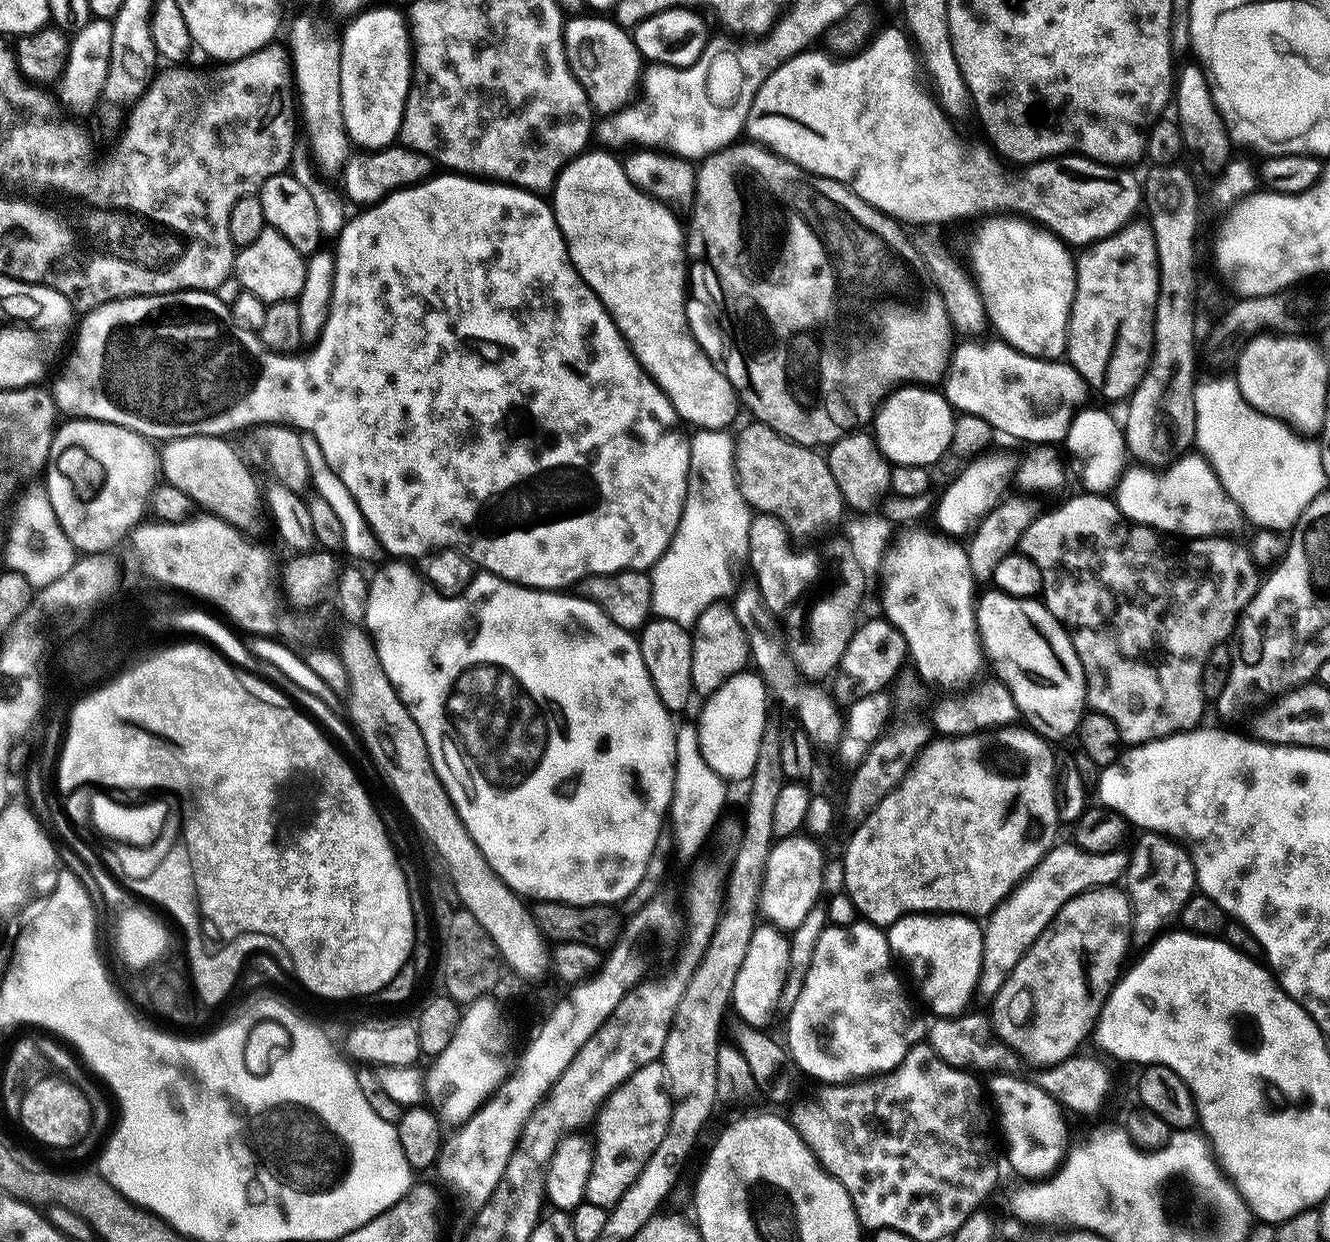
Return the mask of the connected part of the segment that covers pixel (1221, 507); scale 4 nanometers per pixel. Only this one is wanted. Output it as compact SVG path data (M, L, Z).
M1201 454L1176 457L1164 467L1125 467L1116 483L1114 499L1120 513L1134 524L1145 524L1157 532L1175 534L1180 538L1201 536L1231 537L1246 524L1246 515L1240 504L1222 486L1215 469Z

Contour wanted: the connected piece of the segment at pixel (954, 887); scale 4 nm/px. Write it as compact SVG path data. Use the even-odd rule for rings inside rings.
M1008 726L997 731L1000 733L996 736L996 756L1000 760L992 760L992 740L988 736L980 736L984 734L965 734L951 738L936 738L940 740L933 739L917 758L904 780L860 820L865 819L853 830L852 837L849 838L848 845L844 848L842 863L844 892L852 899L857 913L867 923L887 926L893 924L898 918L911 916L914 912L987 918L1031 874L1034 868L1042 862L1044 855L1057 843L1056 827L1061 827L1062 821L1056 809L1058 791L1056 756L1052 753L1051 746L1047 744L1049 741L1039 731L1036 733L1024 728L1012 727L1016 726Z

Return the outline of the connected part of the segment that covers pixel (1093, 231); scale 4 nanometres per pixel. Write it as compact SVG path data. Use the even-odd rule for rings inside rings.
M1083 154L1054 156L1050 160L1039 160L1019 173L1026 186L1026 203L1030 206L1030 217L1035 223L1056 233L1069 246L1091 246L1098 240L1105 240L1119 230L1133 223L1136 211L1145 199L1141 177L1131 172L1131 167L1093 160Z

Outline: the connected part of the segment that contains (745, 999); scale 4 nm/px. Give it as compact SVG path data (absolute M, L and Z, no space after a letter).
M761 923L754 930L750 938L750 946L746 946L746 958L742 958L742 966L738 970L738 978L734 978L731 1007L741 1016L743 1023L748 1026L764 1026L772 1016L772 1011L777 1011L782 994L782 982L786 982L786 970L790 966L790 946L788 936L774 924Z

